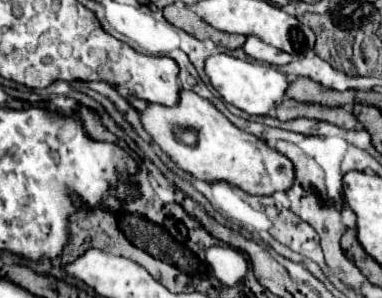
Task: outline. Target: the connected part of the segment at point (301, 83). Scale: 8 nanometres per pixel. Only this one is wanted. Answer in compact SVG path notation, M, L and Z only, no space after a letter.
M297 78L295 82L291 82L287 88L287 96L297 102L313 102L313 104L323 104L323 106L345 106L345 104L357 102L355 90L339 92L339 90L323 88L309 78Z

